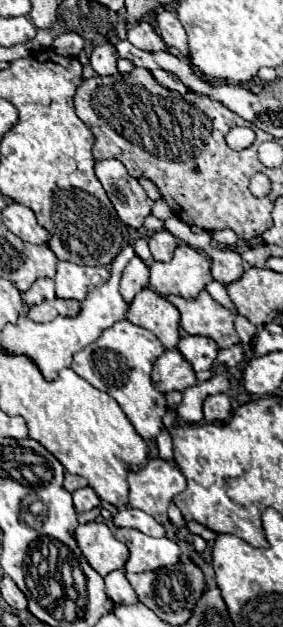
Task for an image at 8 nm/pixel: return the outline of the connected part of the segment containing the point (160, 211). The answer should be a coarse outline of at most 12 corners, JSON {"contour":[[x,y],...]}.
{"contour":[[159,198],[153,206],[153,216],[167,220],[173,216],[171,208]]}

